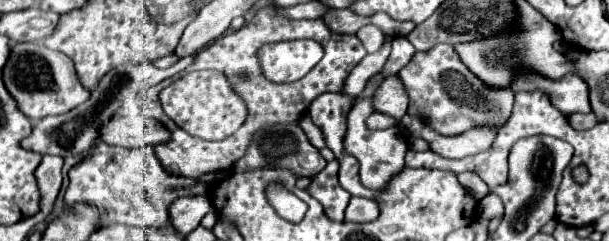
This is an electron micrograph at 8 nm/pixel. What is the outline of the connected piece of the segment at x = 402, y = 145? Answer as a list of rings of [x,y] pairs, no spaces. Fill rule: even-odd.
[[[374,78],[374,84],[366,84],[362,104],[356,104],[352,108],[352,112],[348,114],[348,132],[344,136],[344,152],[352,154],[360,162],[360,180],[362,180],[362,184],[366,188],[378,190],[378,192],[384,189],[398,172],[404,170],[404,154],[408,150],[406,138],[400,134],[398,126],[388,128],[388,130],[368,130],[366,128],[366,118],[374,112],[370,108],[370,100],[372,100],[372,96],[374,96],[380,82],[382,80]]]

